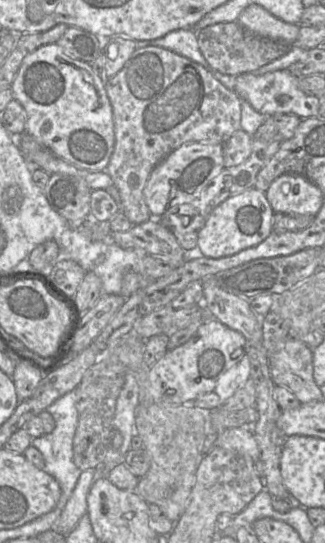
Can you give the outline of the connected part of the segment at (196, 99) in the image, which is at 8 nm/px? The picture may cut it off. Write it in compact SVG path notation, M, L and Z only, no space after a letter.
M145 46L137 48L126 61L123 68L113 77L106 80L105 87L112 106L115 144L110 161L103 171L106 171L110 175L113 185L120 194L120 211L125 214L133 225L144 223L153 218L145 202L143 190L154 167L168 154L187 143L205 142L223 144L235 131L241 129L241 98L238 94L234 90L225 87L202 65L162 47Z

